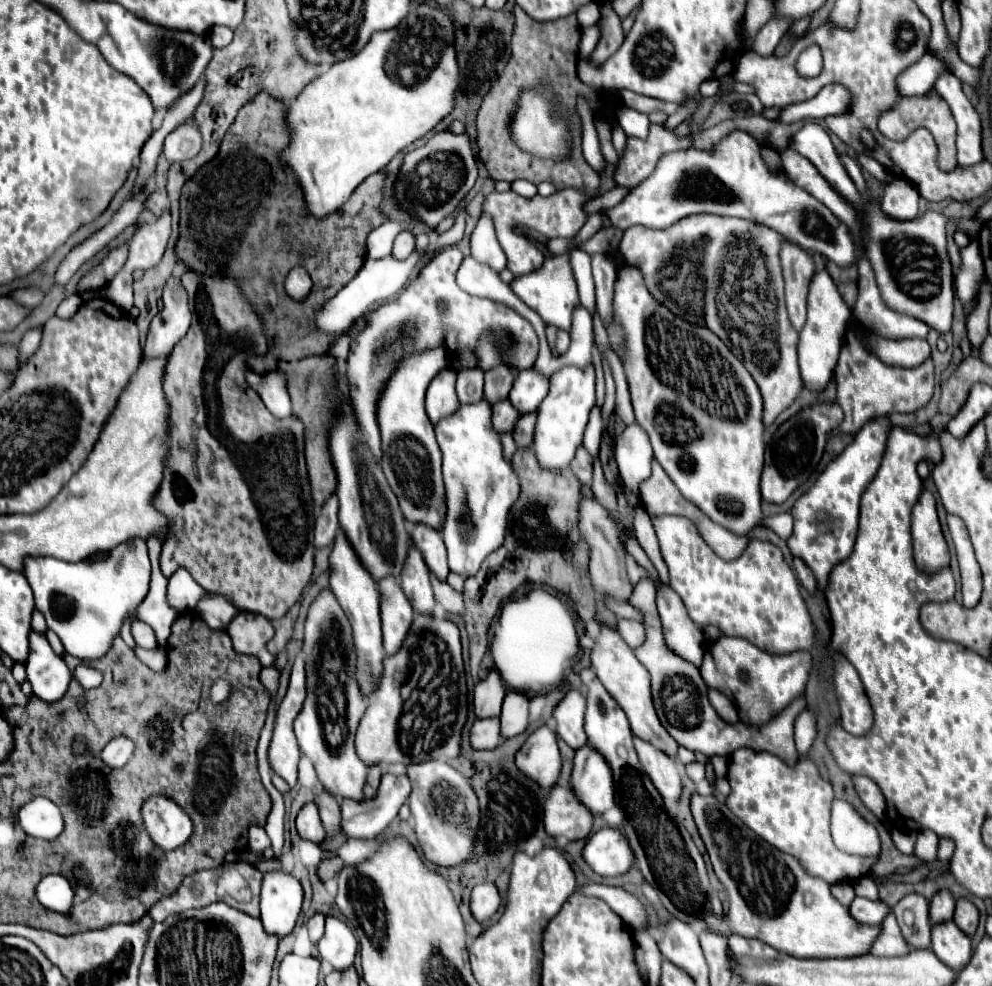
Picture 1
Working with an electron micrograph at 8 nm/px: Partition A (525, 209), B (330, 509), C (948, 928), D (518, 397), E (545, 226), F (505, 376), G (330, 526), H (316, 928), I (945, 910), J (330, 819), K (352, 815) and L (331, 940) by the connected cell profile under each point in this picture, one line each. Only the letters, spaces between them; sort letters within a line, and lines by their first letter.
A E
B G
C
D
F
H
I
J
K
L

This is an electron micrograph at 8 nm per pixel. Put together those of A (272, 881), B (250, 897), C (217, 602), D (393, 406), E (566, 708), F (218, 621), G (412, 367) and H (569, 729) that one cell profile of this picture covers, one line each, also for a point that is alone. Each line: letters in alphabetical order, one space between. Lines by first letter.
A
B
C F
D G
E H

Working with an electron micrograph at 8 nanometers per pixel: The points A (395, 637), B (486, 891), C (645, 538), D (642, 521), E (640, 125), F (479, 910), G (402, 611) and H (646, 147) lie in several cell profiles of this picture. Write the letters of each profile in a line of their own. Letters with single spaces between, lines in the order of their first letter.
A G
B F
C D
E
H

